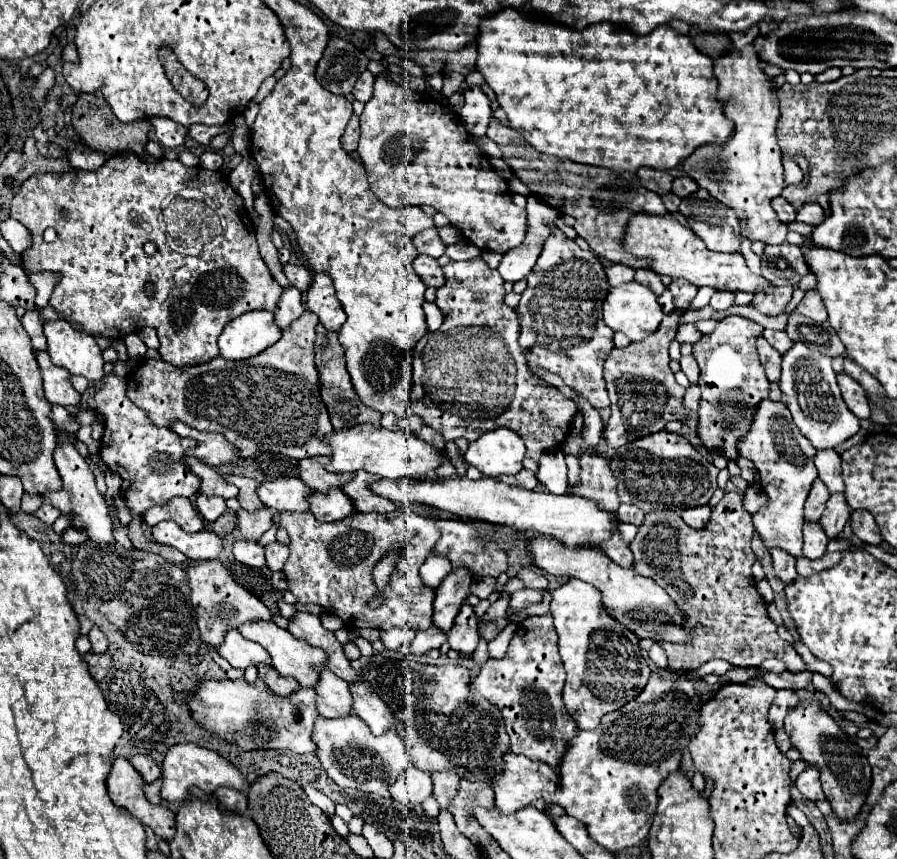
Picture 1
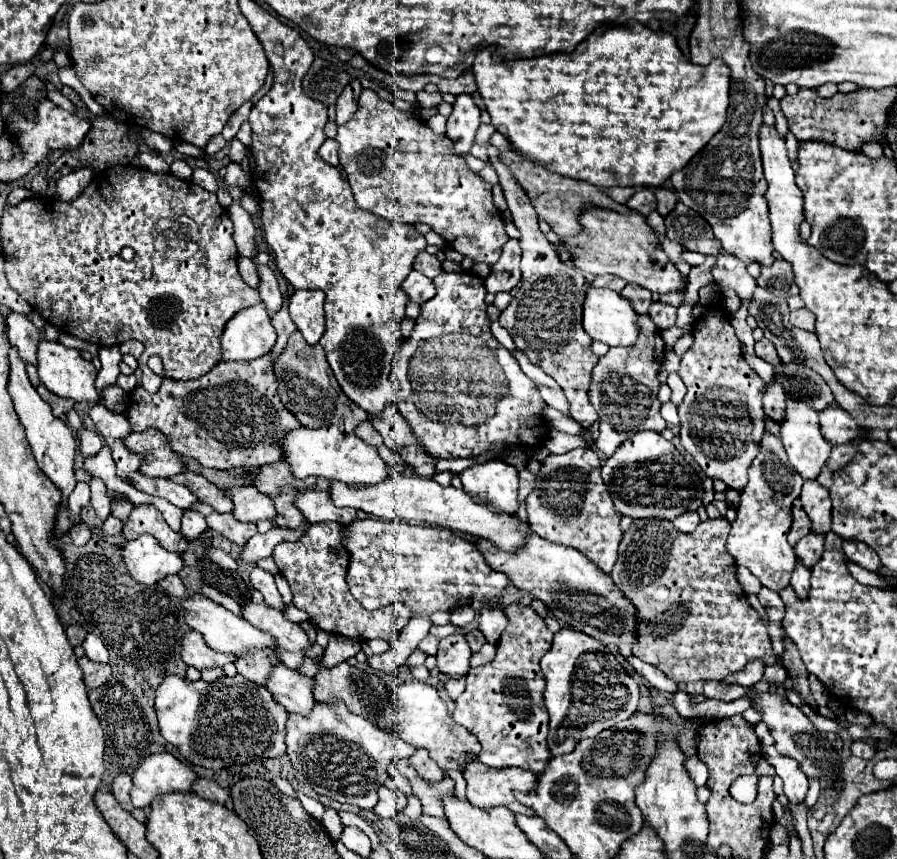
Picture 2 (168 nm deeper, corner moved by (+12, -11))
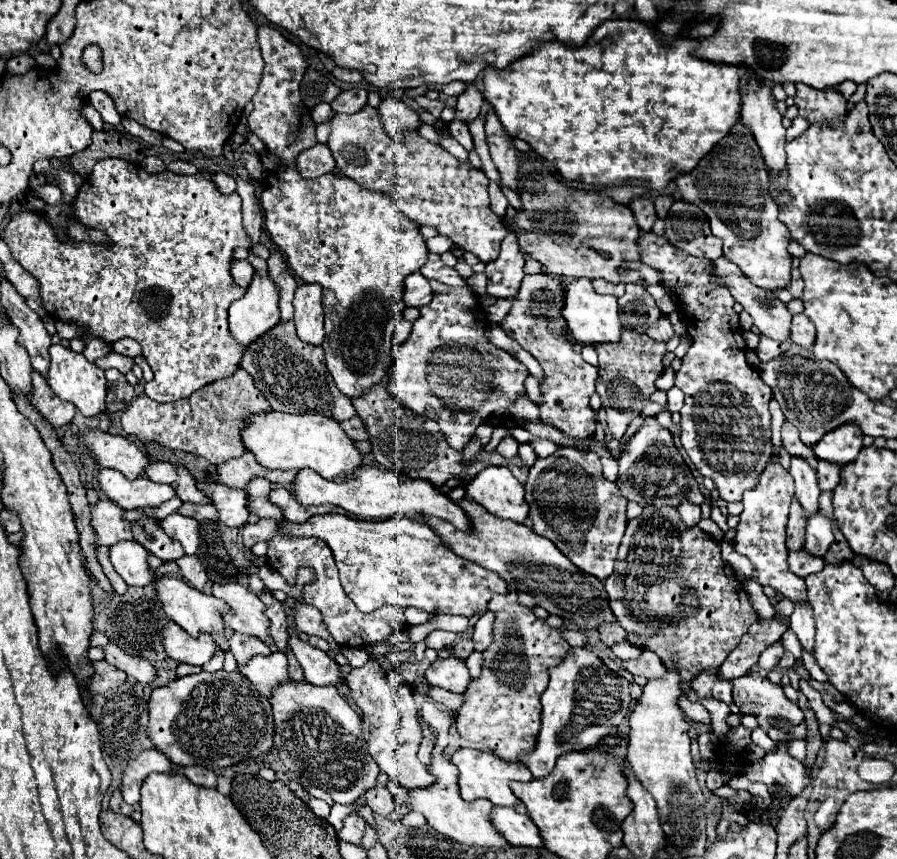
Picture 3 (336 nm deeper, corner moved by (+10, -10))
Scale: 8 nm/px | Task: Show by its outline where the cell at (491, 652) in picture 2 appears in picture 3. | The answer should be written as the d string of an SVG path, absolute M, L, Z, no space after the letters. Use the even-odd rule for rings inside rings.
M472 653L472 655L466 659L466 667L468 667L472 679L474 679L474 677L478 679L478 675L480 675L480 665L482 665L482 653Z

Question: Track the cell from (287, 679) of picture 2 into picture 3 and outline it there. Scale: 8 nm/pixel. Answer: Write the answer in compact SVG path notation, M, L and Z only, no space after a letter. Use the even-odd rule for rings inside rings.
M274 651L268 657L254 655L244 667L238 667L238 671L254 685L262 695L270 695L270 689L278 683L288 683L290 675L286 671L288 659L286 655Z

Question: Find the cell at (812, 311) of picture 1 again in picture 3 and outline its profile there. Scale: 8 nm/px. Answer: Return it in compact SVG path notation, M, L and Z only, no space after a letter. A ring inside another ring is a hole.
M804 313L794 315L792 325L790 325L790 339L792 339L792 343L796 343L800 347L812 347L814 345L816 327Z

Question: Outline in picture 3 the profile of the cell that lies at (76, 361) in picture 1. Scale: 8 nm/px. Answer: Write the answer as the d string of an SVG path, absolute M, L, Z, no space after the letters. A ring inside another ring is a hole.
M62 345L50 347L50 359L52 359L52 365L48 371L48 385L58 397L74 403L74 407L86 417L94 417L106 409L106 403L104 403L106 401L106 377L104 377L104 371L96 363L86 361L82 353L74 353Z

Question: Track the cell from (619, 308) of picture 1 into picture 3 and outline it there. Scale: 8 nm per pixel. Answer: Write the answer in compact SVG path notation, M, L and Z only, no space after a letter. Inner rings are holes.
M574 279L564 285L562 317L568 323L568 331L572 331L578 343L582 345L614 343L622 333L620 315L618 315L618 299L614 295L598 295L590 279Z

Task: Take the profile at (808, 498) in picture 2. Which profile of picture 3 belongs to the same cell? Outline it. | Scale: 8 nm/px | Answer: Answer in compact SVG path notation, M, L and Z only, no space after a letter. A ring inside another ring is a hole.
M814 515L814 519L808 521L806 527L806 545L804 549L814 555L814 557L824 557L828 547L832 545L834 535L832 535L832 523L824 515Z

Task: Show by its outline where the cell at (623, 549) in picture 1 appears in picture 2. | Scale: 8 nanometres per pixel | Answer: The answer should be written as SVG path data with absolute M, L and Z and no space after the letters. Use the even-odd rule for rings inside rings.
M574 448L560 456L548 456L542 462L542 470L536 476L536 488L528 496L526 506L528 506L528 524L538 536L542 536L548 542L576 548L584 556L588 556L600 570L604 570L606 574L612 572L612 566L618 560L618 544L622 540L622 530L618 526L620 512L616 512L612 498L610 498L608 490L604 488L604 482L600 478L600 458L594 450Z

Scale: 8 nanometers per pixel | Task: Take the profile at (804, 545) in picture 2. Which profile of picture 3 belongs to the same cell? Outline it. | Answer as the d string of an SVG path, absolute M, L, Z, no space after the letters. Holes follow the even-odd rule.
M802 549L802 551L790 551L788 553L788 567L790 567L790 571L794 575L804 579L804 577L808 577L812 573L822 571L824 561L822 559L814 559L812 555L806 555L806 551Z

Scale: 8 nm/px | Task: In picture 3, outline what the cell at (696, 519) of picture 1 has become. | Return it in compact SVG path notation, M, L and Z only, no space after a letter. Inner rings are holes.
M690 501L682 503L682 507L678 507L678 513L686 521L686 525L698 525L700 521L700 505L696 503L690 503Z

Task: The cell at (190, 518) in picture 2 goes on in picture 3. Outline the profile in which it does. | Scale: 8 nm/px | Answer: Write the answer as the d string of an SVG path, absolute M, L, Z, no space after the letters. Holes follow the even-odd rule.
M172 513L168 515L164 521L158 521L158 525L162 527L162 531L180 541L184 547L186 555L194 555L198 549L198 521L194 521L192 517L184 517L180 513Z

